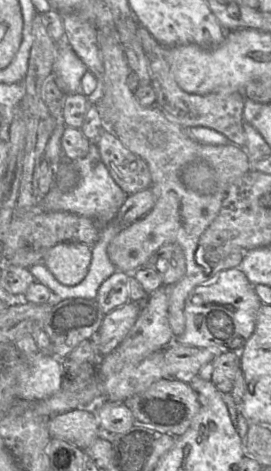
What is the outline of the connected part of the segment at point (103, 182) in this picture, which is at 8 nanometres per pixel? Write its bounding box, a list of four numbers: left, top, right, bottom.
[38,141,128,226]

